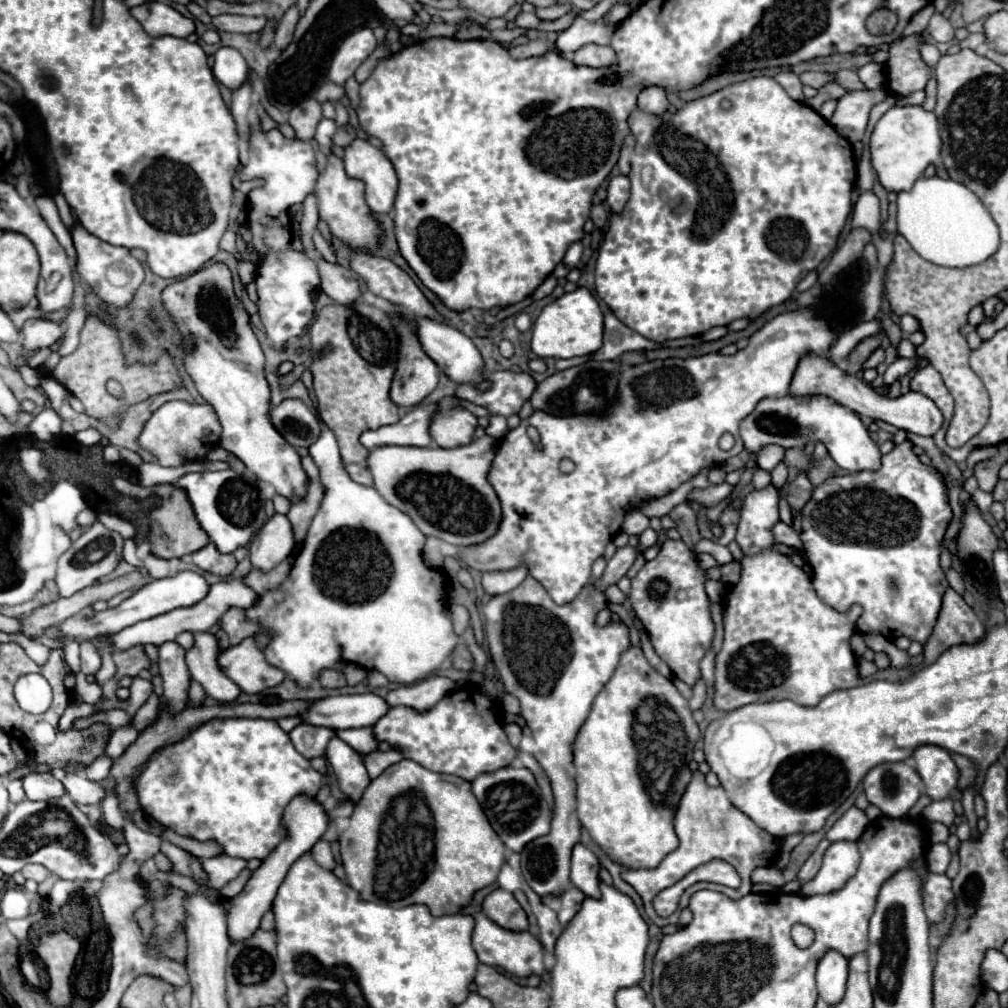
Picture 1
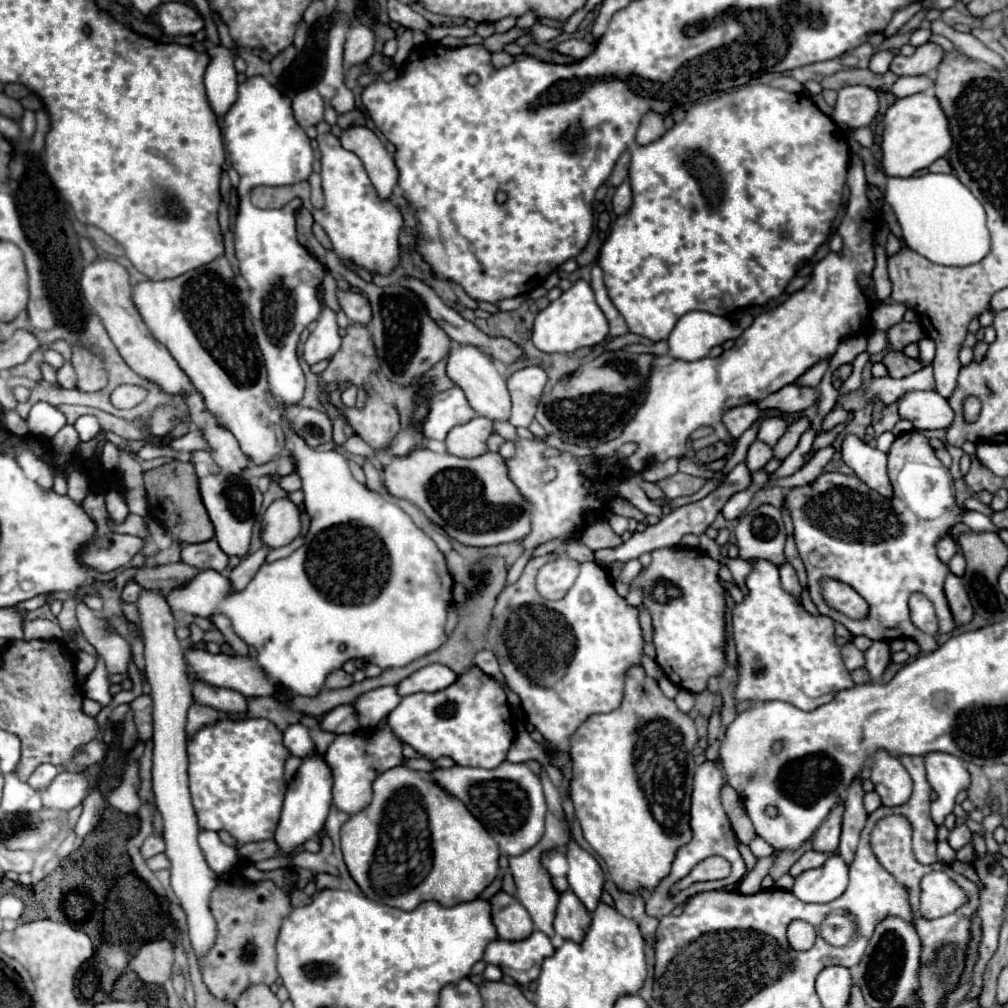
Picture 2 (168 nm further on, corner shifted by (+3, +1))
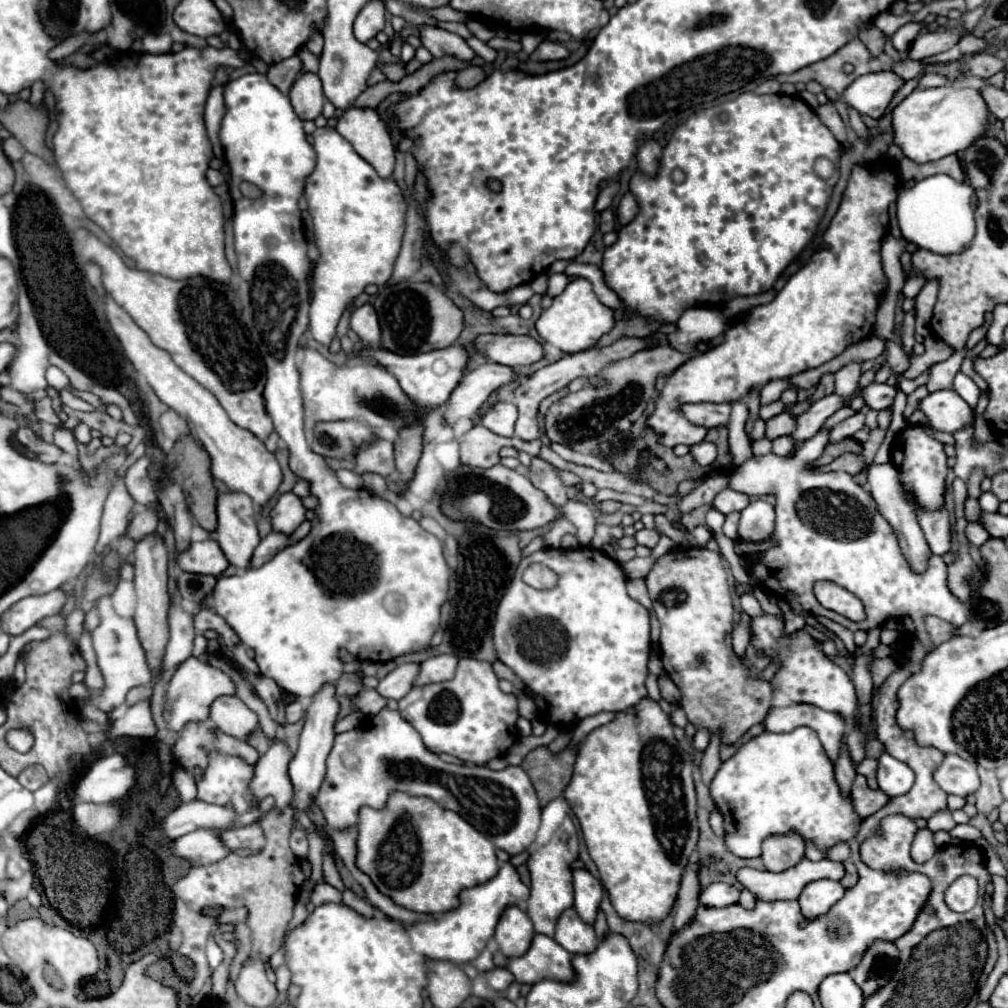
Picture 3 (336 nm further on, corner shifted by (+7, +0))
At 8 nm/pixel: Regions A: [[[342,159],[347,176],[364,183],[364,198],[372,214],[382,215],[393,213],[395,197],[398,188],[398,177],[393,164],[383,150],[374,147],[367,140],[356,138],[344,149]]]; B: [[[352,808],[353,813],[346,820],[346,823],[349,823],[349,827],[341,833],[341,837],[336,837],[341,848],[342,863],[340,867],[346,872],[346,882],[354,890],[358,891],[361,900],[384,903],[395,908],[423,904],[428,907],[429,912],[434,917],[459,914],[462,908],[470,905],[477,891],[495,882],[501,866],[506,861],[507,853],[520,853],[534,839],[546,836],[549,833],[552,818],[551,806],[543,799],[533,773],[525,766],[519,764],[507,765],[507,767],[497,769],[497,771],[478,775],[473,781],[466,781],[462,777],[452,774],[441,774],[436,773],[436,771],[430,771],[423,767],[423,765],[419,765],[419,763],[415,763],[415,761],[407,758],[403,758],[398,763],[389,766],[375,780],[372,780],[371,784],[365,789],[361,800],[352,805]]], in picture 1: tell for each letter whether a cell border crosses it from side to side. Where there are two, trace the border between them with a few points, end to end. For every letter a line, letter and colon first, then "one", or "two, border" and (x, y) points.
A: one
B: two, border (470, 781), (472, 794), (507, 852)

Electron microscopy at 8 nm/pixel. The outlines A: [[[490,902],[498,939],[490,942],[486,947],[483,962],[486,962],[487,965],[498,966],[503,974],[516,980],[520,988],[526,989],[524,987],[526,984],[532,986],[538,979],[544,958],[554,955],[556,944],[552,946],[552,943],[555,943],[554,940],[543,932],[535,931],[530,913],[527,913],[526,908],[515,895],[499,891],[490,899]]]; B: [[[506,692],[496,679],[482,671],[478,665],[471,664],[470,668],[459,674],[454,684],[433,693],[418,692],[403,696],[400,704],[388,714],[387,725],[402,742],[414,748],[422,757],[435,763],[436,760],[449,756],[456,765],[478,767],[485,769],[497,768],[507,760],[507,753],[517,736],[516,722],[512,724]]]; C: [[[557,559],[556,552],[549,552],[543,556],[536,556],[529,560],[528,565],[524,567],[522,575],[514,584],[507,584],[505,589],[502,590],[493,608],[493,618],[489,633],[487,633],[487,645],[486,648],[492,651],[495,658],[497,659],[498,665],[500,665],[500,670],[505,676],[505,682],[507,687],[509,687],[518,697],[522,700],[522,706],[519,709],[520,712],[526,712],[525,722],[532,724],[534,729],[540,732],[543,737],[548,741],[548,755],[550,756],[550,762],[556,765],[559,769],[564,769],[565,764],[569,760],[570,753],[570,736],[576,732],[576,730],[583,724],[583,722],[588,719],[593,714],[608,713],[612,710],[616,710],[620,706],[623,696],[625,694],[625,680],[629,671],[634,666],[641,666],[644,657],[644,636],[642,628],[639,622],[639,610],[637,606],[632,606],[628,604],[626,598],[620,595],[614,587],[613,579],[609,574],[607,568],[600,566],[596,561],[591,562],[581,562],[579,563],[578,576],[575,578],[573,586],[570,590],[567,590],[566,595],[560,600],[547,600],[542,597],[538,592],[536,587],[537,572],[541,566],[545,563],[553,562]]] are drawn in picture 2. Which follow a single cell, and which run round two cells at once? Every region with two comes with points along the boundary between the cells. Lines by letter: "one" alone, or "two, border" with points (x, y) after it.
A: two, border (535, 931), (532, 931), (525, 938), (516, 941), (498, 939)
B: one
C: one

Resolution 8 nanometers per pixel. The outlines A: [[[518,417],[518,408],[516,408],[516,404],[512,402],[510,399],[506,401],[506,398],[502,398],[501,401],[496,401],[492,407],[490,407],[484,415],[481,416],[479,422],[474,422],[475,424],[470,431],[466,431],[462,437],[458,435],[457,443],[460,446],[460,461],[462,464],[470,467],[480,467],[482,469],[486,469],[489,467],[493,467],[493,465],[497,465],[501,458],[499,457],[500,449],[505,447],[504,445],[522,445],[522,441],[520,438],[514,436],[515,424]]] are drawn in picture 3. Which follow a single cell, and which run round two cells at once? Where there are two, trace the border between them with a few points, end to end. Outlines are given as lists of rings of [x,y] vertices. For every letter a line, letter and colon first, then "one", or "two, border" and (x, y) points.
A: two, border (478, 422), (496, 434), (506, 437), (513, 436)

